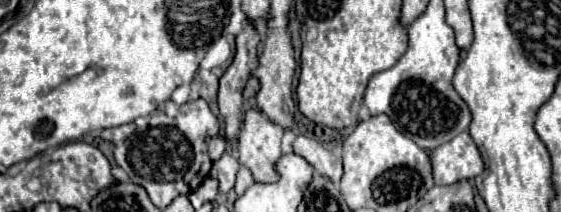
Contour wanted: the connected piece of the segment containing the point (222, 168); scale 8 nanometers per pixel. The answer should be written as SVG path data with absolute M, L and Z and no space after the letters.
M225 151L223 157L213 163L213 169L211 169L209 177L219 181L219 193L221 195L225 195L225 193L229 193L233 189L237 169L239 169L239 161L229 151Z

